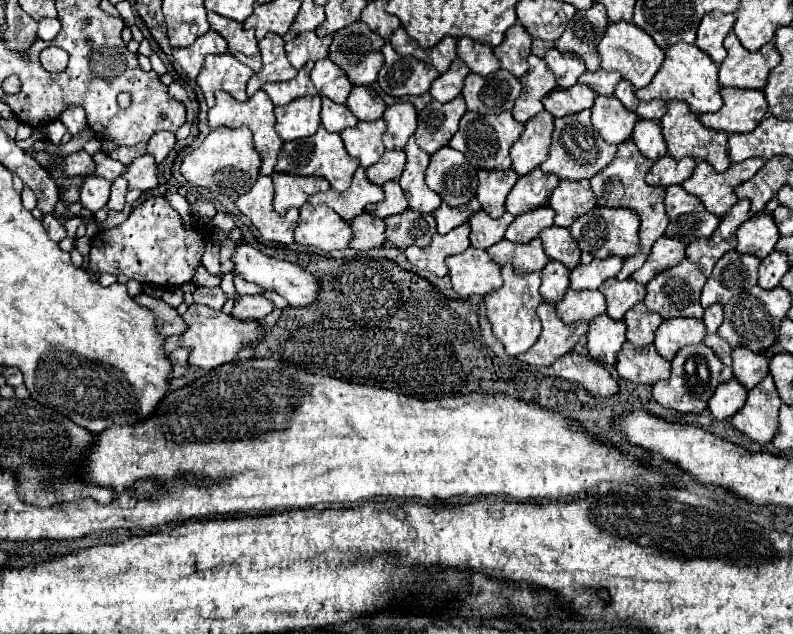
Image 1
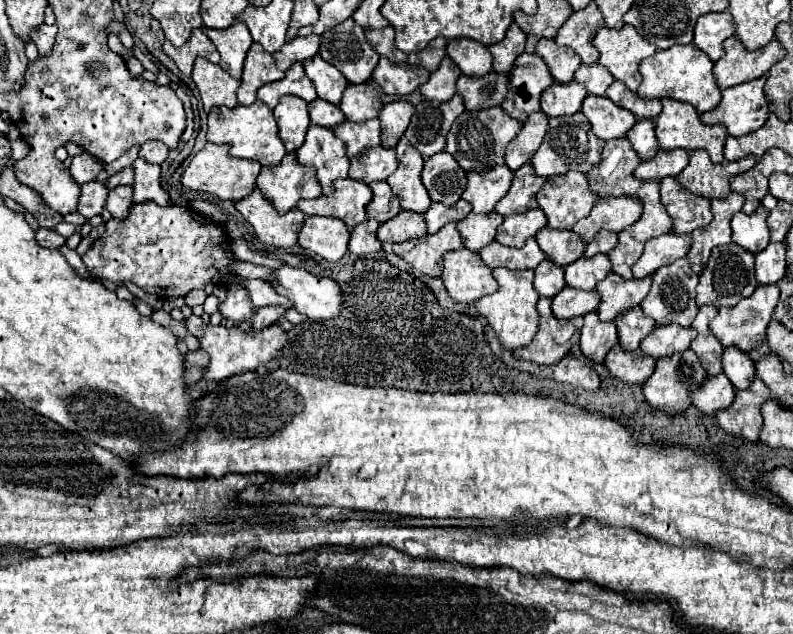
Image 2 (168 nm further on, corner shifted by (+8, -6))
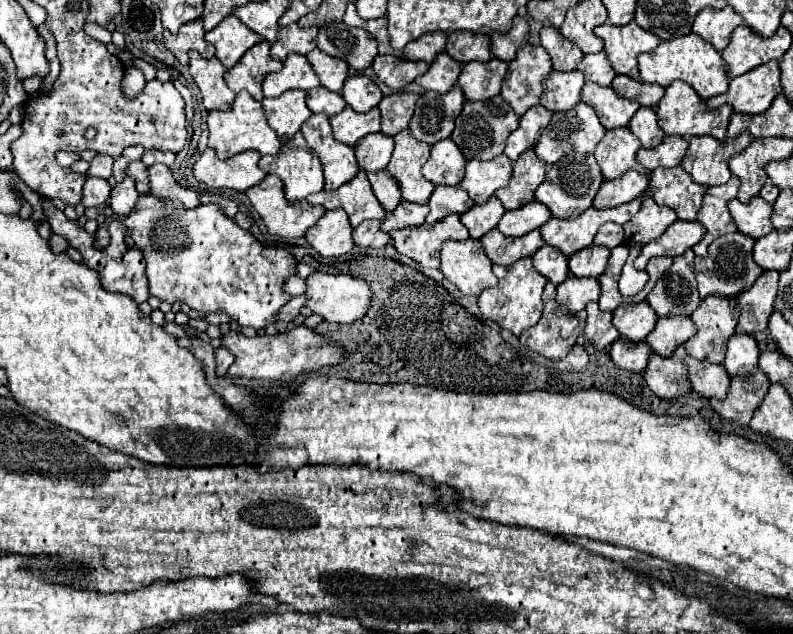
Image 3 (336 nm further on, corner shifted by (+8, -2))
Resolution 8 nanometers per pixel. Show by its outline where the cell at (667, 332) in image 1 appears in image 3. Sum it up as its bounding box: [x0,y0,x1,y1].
[645,318,695,356]

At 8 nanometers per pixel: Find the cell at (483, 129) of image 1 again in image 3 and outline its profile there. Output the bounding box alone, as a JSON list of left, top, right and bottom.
[451,96,519,160]

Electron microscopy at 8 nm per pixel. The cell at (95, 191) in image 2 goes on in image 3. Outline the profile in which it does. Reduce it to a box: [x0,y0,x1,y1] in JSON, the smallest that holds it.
[81,178,111,208]

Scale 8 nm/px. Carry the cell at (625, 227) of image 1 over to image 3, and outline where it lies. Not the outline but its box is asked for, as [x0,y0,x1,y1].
[593,172,649,210]

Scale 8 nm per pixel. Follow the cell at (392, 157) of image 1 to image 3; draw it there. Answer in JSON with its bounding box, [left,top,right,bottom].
[355,132,393,172]

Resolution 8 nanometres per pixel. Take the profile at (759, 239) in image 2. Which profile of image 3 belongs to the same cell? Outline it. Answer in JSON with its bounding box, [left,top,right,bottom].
[729,196,773,240]

